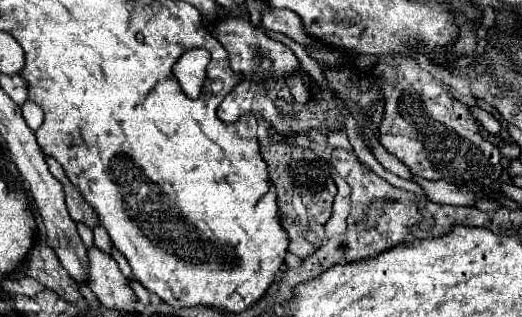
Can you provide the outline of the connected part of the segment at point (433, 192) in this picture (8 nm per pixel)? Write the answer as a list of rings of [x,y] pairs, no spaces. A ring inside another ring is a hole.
[[[413,176],[413,182],[419,184],[425,192],[425,196],[431,202],[439,202],[439,204],[455,204],[455,206],[463,206],[463,204],[473,204],[475,202],[475,192],[471,192],[465,186],[455,186],[443,180],[425,180],[421,176]]]

